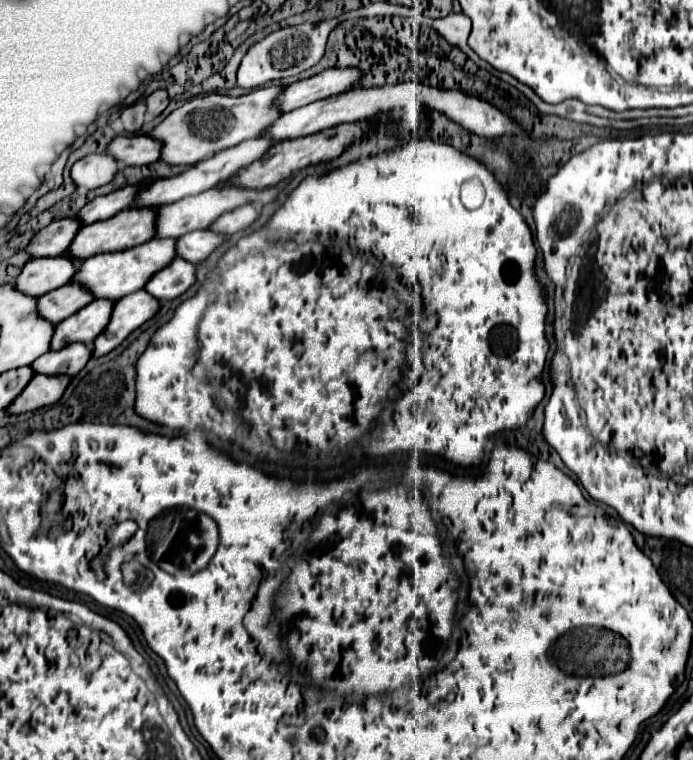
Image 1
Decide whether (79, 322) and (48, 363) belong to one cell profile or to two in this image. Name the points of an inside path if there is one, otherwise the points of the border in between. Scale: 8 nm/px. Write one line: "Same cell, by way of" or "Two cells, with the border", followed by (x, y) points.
Two cells, with the border (50, 351), (60, 350), (61, 348), (65, 348), (65, 346), (74, 344), (75, 342), (92, 345)

